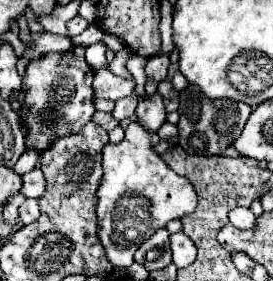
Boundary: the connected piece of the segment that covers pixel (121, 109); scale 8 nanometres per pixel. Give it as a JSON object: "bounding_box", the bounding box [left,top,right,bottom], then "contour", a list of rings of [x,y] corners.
{"bounding_box":[111,95,137,121],"contour":[[[129,95],[129,97],[125,97],[125,99],[115,101],[115,109],[111,111],[111,115],[113,115],[117,121],[121,121],[121,119],[125,119],[125,117],[131,117],[131,115],[135,113],[135,109],[137,109],[137,95]]]}

